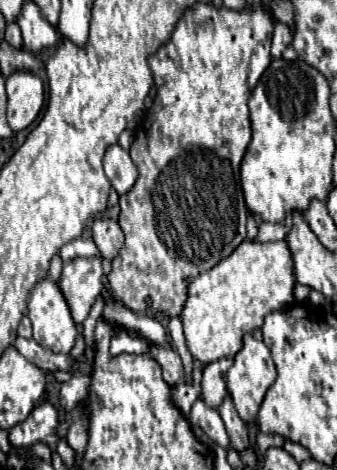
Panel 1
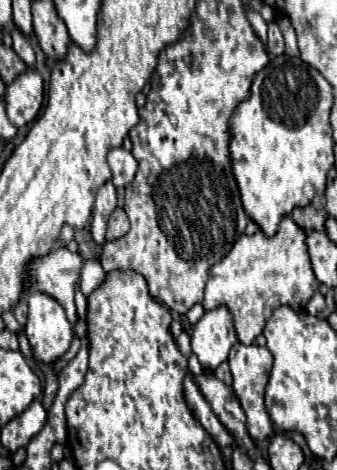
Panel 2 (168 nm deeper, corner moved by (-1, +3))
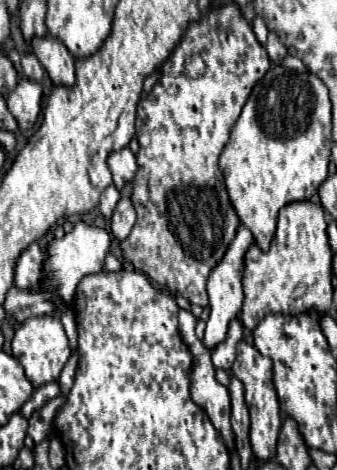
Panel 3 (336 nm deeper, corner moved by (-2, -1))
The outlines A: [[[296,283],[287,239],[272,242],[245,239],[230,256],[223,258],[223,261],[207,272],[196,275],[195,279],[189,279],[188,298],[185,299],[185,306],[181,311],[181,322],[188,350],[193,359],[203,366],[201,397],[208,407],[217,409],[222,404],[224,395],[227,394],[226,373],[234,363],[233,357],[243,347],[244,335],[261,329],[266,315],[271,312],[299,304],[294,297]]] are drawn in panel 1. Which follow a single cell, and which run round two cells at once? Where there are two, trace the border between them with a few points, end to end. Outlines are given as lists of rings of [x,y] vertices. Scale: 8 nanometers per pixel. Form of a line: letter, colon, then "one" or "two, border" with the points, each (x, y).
A: two, border (232, 357), (220, 357), (217, 360), (210, 361), (203, 367)

